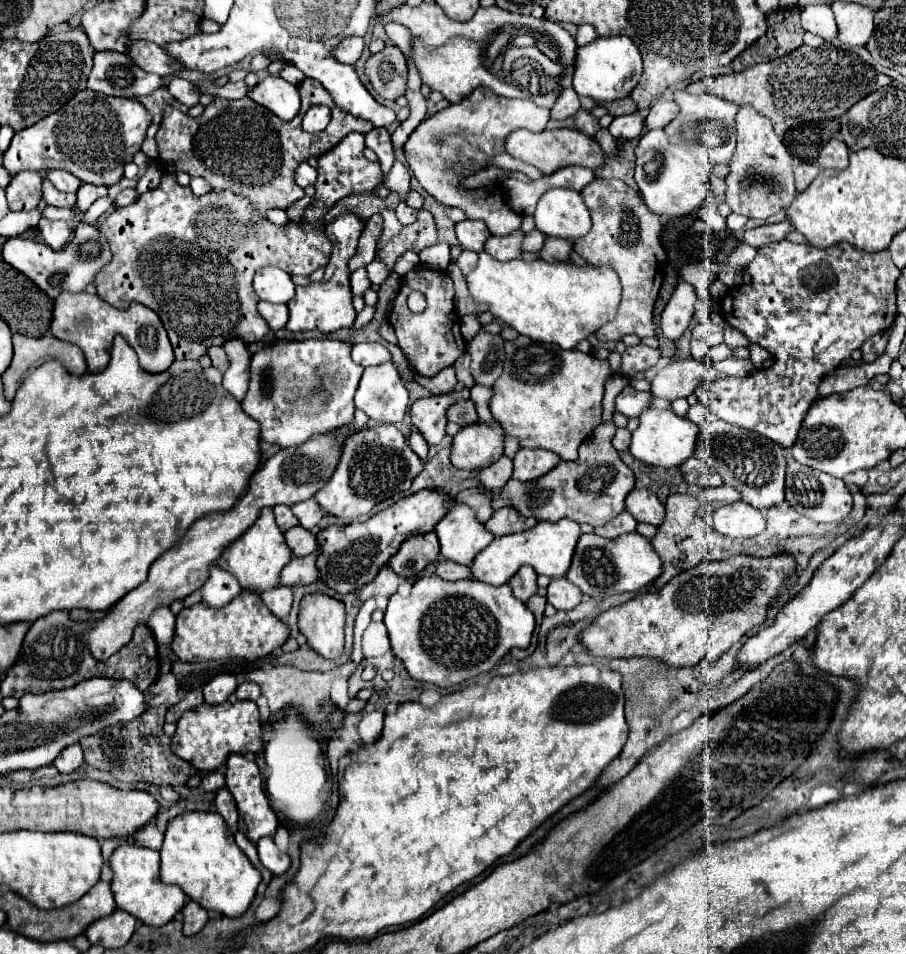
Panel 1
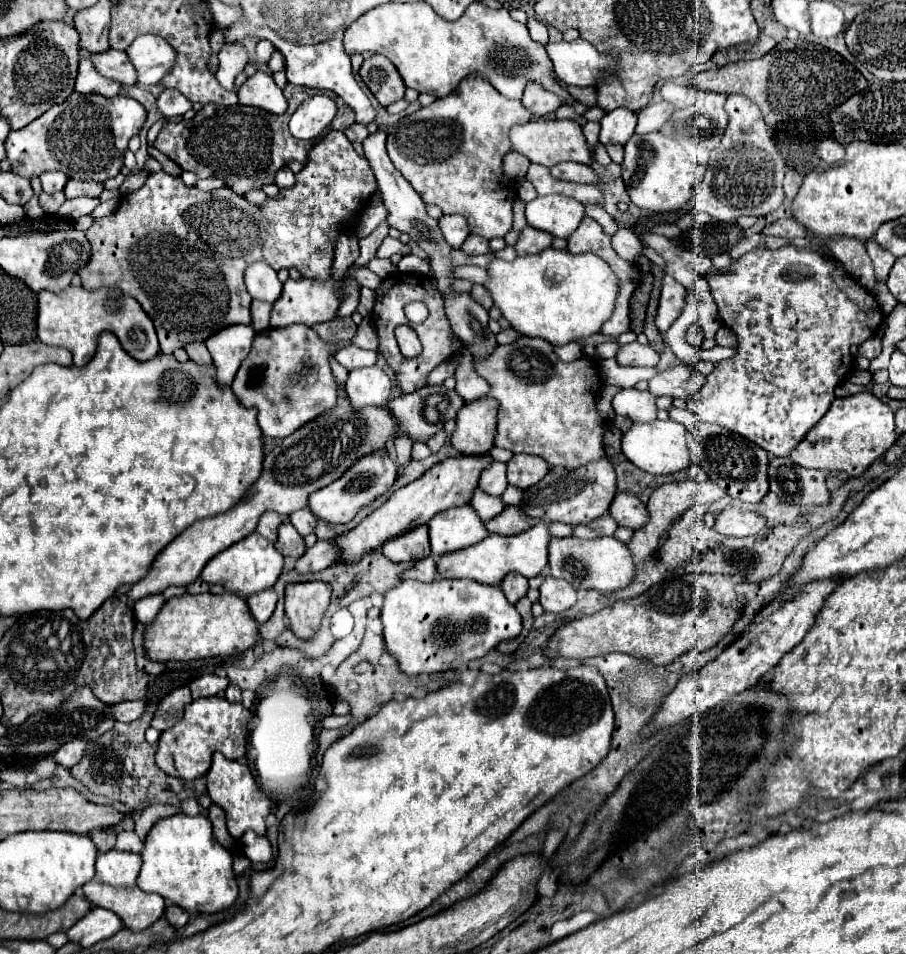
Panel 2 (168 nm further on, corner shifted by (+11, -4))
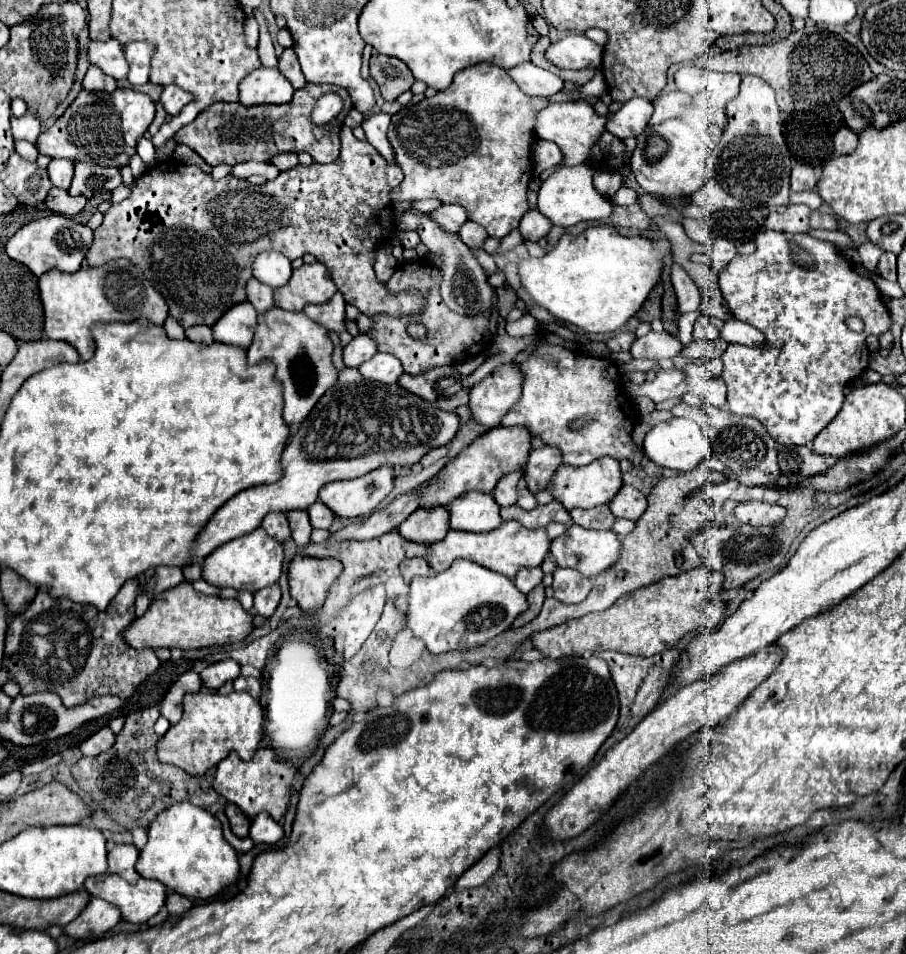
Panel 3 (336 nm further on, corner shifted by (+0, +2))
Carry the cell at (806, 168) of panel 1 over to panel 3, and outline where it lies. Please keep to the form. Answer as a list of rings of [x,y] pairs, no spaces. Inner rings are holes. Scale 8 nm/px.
[[[798,163],[790,173],[790,189],[792,191],[812,191],[816,187],[816,175],[810,165]]]

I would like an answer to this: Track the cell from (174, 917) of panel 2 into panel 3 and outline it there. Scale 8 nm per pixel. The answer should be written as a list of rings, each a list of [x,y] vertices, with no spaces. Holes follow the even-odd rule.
[[[168,893],[168,899],[166,899],[164,907],[168,909],[170,915],[182,915],[192,907],[192,901],[182,897],[182,895],[178,895],[178,893]]]

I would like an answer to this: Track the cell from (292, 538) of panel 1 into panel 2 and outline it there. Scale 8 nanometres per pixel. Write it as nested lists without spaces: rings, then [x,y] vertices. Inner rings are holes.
[[[285,521],[285,525],[281,525],[279,539],[275,541],[275,547],[281,555],[293,557],[293,559],[299,559],[307,549],[303,537],[297,533],[297,529],[289,521]]]

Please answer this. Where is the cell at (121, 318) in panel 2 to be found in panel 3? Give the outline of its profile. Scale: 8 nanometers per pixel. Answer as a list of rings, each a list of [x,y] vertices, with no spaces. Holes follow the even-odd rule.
[[[114,259],[102,267],[80,267],[74,273],[46,271],[38,279],[38,289],[44,307],[44,337],[70,343],[82,361],[94,355],[94,339],[90,335],[94,323],[126,323],[146,317],[162,327],[168,317],[166,299],[152,287],[142,269],[128,259]]]

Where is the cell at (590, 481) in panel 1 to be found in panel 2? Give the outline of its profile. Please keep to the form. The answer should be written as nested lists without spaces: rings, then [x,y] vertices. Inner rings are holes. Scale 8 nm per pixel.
[[[603,457],[599,461],[585,463],[571,471],[565,471],[563,467],[549,469],[543,481],[523,491],[523,499],[517,507],[529,517],[537,517],[545,521],[559,521],[559,523],[569,523],[569,525],[587,525],[609,511],[615,495],[617,495],[615,469],[611,461]]]

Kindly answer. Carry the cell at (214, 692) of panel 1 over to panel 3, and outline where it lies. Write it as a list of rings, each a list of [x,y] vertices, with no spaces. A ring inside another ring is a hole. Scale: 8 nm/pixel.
[[[226,659],[226,661],[218,661],[208,665],[206,669],[200,671],[202,683],[208,689],[218,689],[220,685],[224,685],[226,681],[232,681],[240,675],[240,665],[234,659]]]

